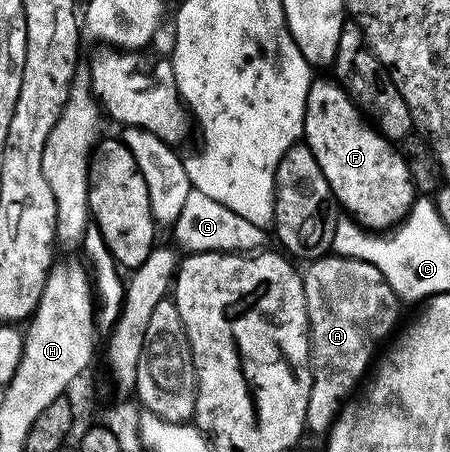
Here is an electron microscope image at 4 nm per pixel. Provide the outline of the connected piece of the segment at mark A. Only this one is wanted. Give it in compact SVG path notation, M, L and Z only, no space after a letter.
M329 252L322 258L311 259L307 263L308 271L303 271L304 291L306 292L306 308L308 309L308 333L312 339L312 383L310 384L310 404L306 404L305 427L320 436L327 435L332 429L336 417L340 415L346 403L353 397L351 392L346 392L350 384L357 387L365 381L370 367L366 360L374 360L378 351L374 344L382 344L397 329L396 321L400 318L401 299L396 297L394 288L366 260L357 258L343 258L342 255Z

